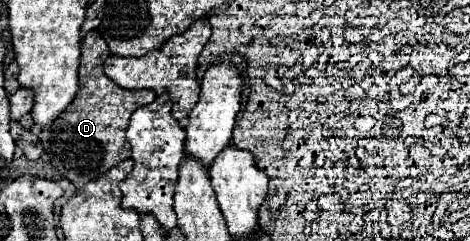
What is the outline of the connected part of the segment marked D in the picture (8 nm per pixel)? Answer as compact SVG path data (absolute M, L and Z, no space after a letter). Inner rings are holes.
M87 33L81 41L81 65L79 65L79 93L73 103L61 113L61 117L39 133L43 149L51 165L67 177L77 189L85 183L105 175L111 167L131 157L131 145L125 137L125 129L133 111L149 105L157 95L151 89L121 89L109 77L103 75L103 63L109 57L107 43L97 33Z

